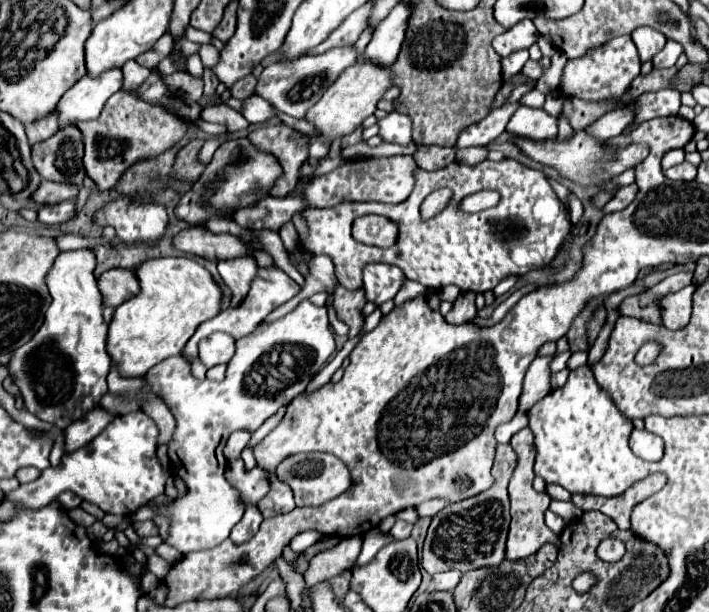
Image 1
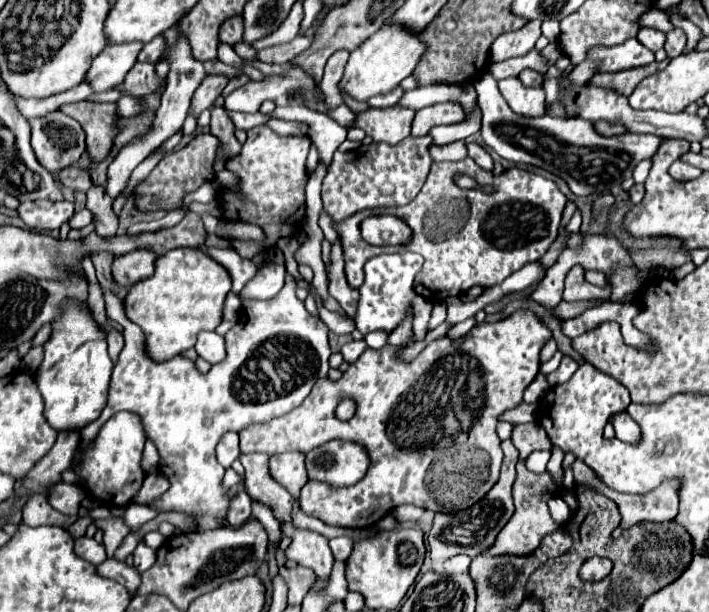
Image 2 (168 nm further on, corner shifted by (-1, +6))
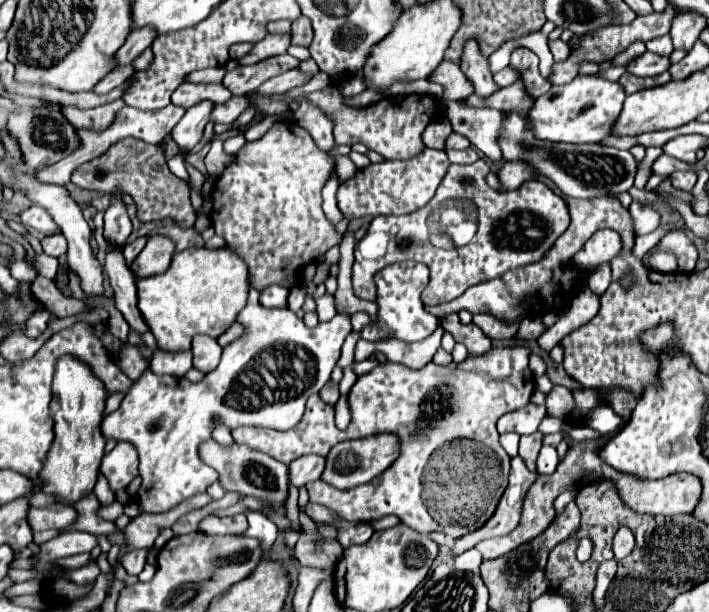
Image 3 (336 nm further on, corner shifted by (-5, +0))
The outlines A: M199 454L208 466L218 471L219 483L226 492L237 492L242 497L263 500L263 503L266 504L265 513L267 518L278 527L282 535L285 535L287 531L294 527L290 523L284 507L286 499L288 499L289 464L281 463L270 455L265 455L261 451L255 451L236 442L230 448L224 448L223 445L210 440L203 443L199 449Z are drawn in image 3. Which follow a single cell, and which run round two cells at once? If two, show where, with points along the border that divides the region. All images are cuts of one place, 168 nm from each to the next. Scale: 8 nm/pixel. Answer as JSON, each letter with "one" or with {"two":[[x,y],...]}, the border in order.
{"A":"one"}

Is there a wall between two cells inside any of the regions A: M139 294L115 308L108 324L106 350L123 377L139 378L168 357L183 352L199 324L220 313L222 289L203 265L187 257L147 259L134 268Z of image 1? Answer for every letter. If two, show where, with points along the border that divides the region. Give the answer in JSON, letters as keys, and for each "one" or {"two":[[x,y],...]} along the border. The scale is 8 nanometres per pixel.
{"A":"one"}

